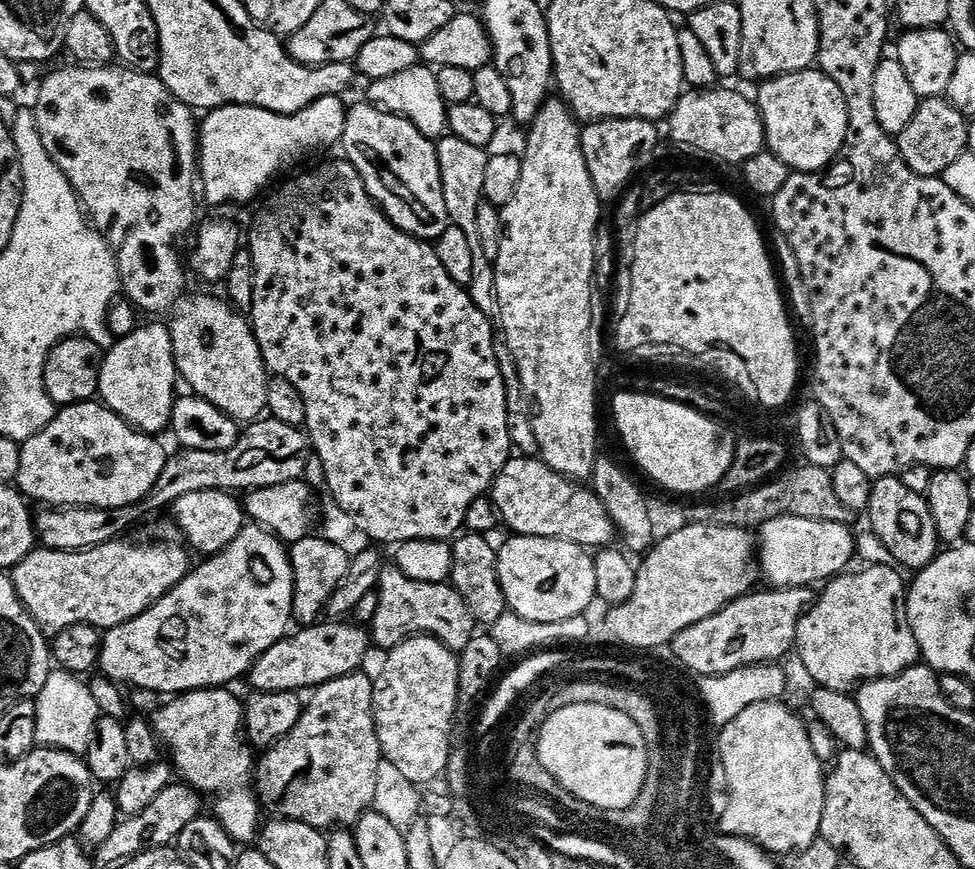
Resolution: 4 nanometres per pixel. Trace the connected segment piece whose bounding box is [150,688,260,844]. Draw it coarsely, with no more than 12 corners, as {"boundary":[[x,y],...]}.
{"boundary":[[226,688],[179,693],[150,726],[177,777],[214,795],[229,838],[260,809],[242,708]]}

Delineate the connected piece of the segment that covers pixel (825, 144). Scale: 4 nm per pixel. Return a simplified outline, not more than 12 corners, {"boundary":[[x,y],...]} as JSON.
{"boundary":[[819,70],[754,96],[767,151],[789,170],[833,163],[840,112]]}

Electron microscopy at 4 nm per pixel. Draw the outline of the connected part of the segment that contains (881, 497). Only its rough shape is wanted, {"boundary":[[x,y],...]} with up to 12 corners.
{"boundary":[[899,475],[871,485],[866,516],[911,570],[942,541],[928,503]]}

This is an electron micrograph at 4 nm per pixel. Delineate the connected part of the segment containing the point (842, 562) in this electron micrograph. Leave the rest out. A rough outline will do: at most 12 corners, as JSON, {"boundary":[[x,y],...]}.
{"boundary":[[780,516],[758,528],[772,586],[823,585],[849,567],[847,523]]}

